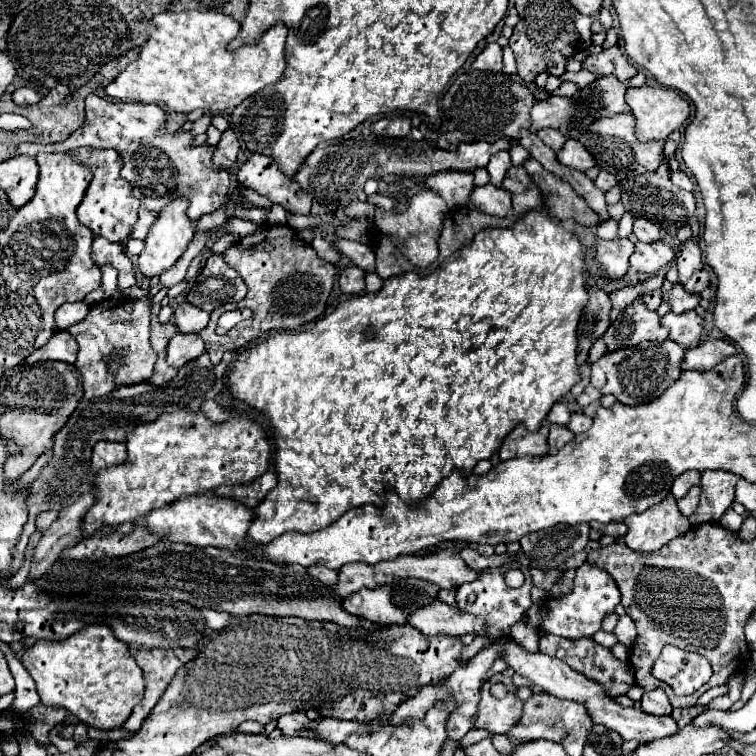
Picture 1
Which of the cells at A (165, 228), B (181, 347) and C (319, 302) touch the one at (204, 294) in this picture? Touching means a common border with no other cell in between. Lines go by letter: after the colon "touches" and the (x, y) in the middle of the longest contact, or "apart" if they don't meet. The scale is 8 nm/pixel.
A: apart
B: apart
C: touches (241, 278)

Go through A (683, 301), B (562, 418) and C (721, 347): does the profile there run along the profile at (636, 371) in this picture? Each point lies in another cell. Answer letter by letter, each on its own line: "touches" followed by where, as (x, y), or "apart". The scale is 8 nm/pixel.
A: apart
B: apart
C: touches (683, 359)

